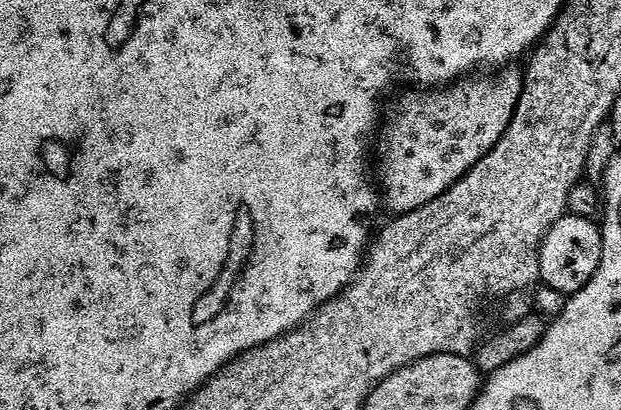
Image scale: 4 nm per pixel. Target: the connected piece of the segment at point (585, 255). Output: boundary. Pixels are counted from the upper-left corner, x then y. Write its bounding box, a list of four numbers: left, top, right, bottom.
[539,215,601,296]

